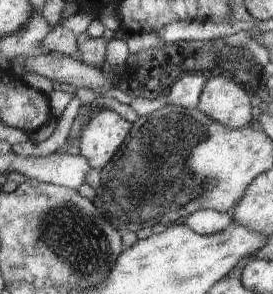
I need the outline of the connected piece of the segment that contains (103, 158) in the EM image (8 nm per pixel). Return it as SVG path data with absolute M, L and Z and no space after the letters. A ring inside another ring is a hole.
M100 110L90 119L89 123L81 129L79 154L88 160L92 168L101 170L119 151L132 127L132 123L120 117L120 115L113 110Z

